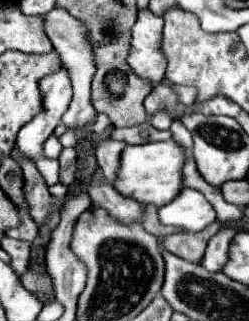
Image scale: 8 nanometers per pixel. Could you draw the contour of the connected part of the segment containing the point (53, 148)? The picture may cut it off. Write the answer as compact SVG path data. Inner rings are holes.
M51 135L51 137L45 141L45 149L43 149L43 155L45 155L45 157L53 157L53 159L57 159L61 149L63 149L63 147L61 147L59 139L57 139L55 135Z

